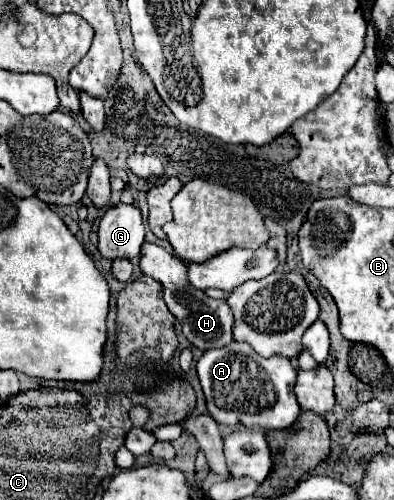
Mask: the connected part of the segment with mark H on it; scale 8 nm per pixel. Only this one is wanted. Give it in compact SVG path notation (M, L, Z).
M143 243L139 257L141 257L139 269L163 285L163 299L169 311L181 323L183 335L191 341L193 347L205 351L213 347L225 347L233 341L231 333L233 313L229 305L223 299L209 299L201 289L191 289L191 283L187 281L187 265L181 259L173 257L169 251L165 251L161 245L155 243Z

